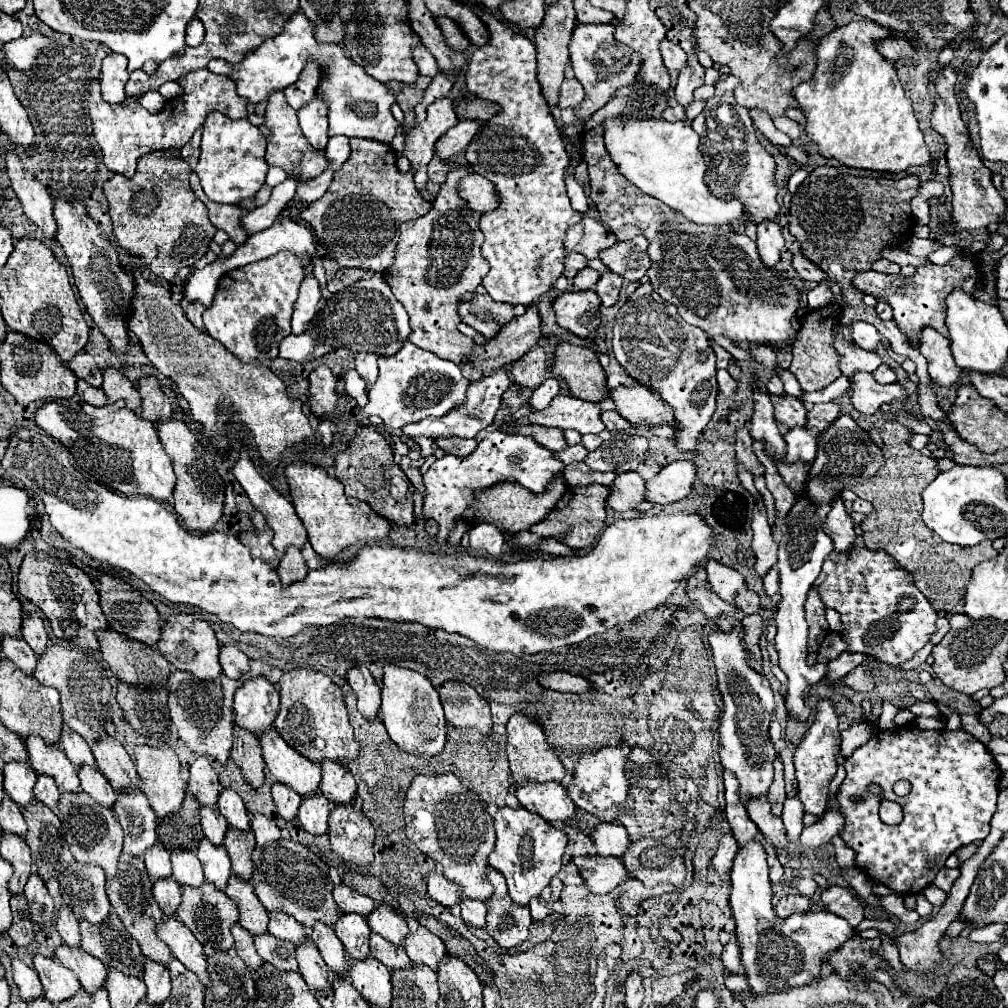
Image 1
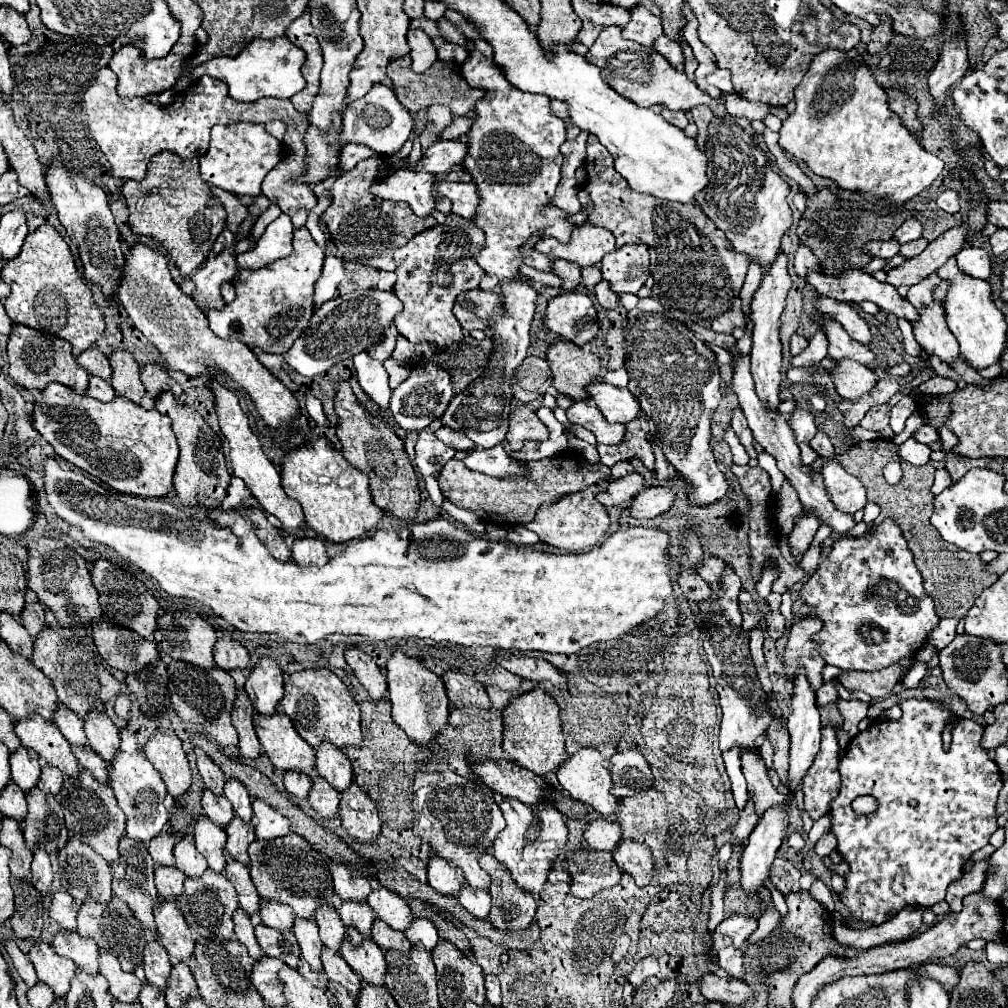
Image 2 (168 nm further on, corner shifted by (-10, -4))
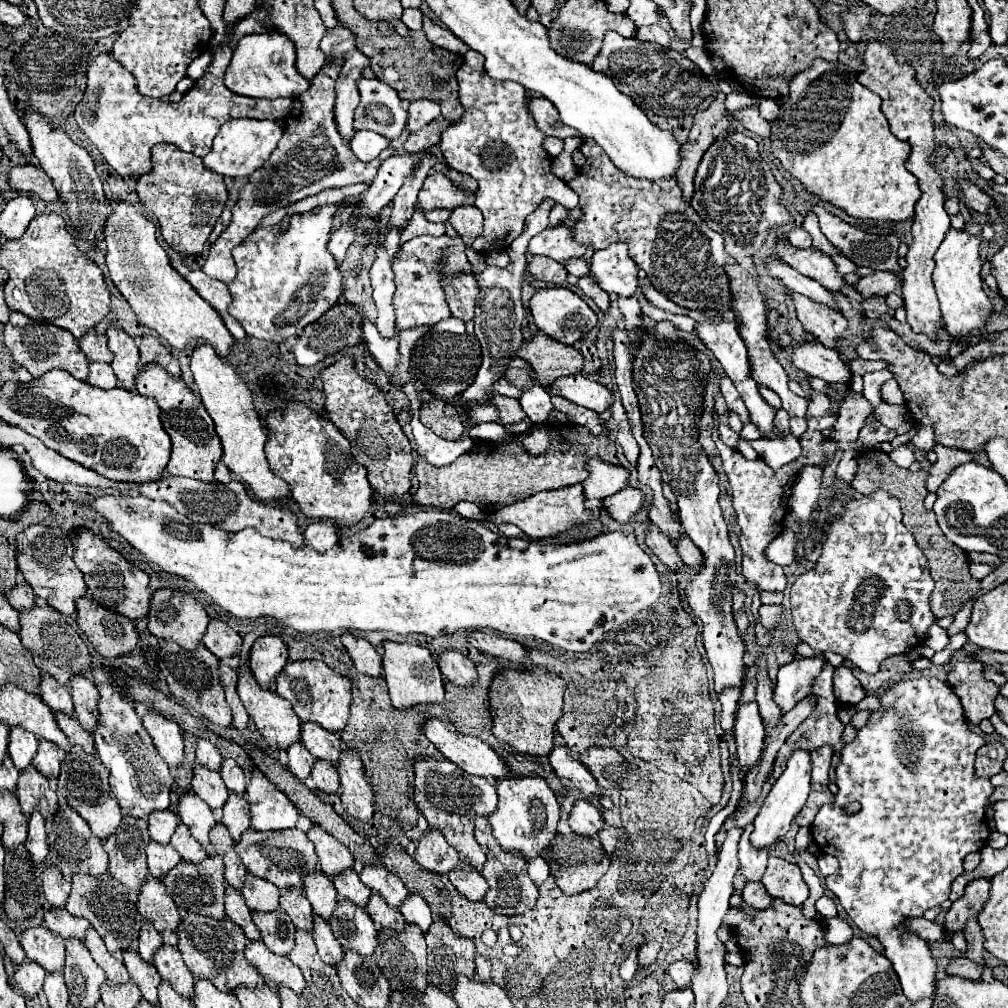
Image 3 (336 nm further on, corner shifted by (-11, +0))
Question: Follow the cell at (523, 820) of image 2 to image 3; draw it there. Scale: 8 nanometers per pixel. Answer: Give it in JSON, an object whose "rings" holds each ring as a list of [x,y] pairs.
{"rings":[[[540,776],[500,780],[496,790],[498,790],[498,810],[488,820],[492,824],[498,844],[502,846],[502,850],[516,852],[524,860],[540,856],[550,846],[550,840],[556,836],[556,826],[560,820],[560,804],[556,800],[556,794],[548,788],[546,780]]]}

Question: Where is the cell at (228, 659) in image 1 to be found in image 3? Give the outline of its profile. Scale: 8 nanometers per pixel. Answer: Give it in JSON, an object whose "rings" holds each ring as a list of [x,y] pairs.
{"rings":[[[212,620],[208,624],[208,630],[202,638],[202,644],[216,656],[216,658],[228,658],[238,656],[242,648],[242,638],[222,620]]]}

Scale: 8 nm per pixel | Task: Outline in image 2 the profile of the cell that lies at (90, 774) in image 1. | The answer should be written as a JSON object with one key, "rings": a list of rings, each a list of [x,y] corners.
{"rings":[[[71,746],[73,754],[77,756],[77,760],[81,762],[83,768],[91,770],[93,776],[101,782],[109,782],[109,774],[107,774],[107,764],[101,760],[101,756],[97,756],[89,746]]]}

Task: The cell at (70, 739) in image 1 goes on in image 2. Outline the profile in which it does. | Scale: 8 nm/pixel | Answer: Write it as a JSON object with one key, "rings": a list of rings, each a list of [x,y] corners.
{"rings":[[[63,704],[57,706],[57,710],[53,714],[53,722],[61,730],[61,734],[67,738],[69,744],[87,744],[85,732],[83,732],[83,720],[67,706],[63,706]]]}

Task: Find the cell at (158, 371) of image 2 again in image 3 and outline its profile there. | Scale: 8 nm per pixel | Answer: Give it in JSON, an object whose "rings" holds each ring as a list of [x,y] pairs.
{"rings":[[[144,336],[140,340],[140,362],[142,368],[148,368],[150,364],[158,364],[172,376],[180,376],[180,364],[176,356],[154,336]]]}

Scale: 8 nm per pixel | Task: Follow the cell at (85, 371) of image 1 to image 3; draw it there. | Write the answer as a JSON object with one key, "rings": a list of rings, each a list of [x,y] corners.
{"rings":[[[88,332],[78,340],[78,346],[90,362],[106,362],[106,364],[112,362],[112,352],[106,346],[106,336]]]}

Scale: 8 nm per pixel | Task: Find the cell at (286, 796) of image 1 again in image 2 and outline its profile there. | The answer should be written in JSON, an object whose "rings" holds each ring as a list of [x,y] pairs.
{"rings":[[[285,772],[285,790],[295,798],[307,798],[311,788],[311,776],[305,772]]]}

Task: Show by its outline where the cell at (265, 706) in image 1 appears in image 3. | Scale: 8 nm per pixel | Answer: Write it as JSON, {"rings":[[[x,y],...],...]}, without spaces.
{"rings":[[[260,636],[250,650],[250,670],[256,682],[270,690],[276,676],[288,664],[288,648],[278,636]]]}

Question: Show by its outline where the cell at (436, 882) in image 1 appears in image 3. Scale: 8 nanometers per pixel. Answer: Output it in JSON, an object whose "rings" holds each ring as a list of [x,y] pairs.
{"rings":[[[428,830],[416,848],[416,862],[424,862],[424,870],[448,874],[460,864],[458,852],[444,840],[442,832]]]}

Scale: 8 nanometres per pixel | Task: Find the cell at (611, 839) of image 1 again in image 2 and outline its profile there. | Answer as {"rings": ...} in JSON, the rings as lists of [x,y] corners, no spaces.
{"rings":[[[595,818],[587,822],[583,830],[583,838],[593,850],[613,850],[621,842],[621,828],[617,822],[605,820],[605,818]]]}

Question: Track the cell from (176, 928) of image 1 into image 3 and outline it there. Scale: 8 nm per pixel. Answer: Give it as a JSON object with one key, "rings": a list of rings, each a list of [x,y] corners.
{"rings":[[[148,876],[146,884],[142,886],[142,892],[138,896],[138,912],[158,930],[158,932],[164,932],[164,930],[170,930],[170,932],[178,932],[178,926],[180,926],[180,914],[178,914],[178,908],[172,900],[172,896],[168,894],[166,886]]]}

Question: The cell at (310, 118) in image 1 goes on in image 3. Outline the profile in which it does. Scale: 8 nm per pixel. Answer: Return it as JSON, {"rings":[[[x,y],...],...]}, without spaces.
{"rings":[[[338,22],[336,28],[326,30],[326,34],[320,42],[320,48],[326,54],[326,62],[336,60],[336,58],[346,58],[346,52],[356,48],[356,38],[350,28],[346,28],[342,22]]]}

